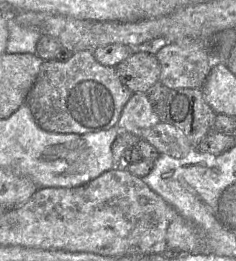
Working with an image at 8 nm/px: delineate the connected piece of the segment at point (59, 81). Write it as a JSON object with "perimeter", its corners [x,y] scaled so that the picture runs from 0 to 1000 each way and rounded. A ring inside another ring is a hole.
{"perimeter":[[[339,192],[280,234],[191,234],[106,395],[161,479],[229,510],[386,510],[496,483],[564,352],[513,314],[487,261],[419,241],[394,192]]]}

